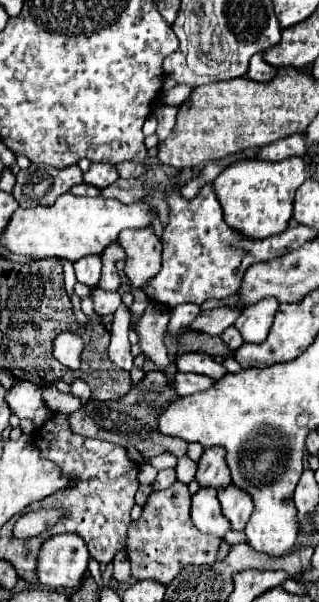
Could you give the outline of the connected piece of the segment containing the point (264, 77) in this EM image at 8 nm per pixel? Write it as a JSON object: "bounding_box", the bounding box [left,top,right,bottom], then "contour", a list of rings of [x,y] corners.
{"bounding_box":[247,53,277,83],"contour":[[[261,53],[253,55],[253,59],[251,59],[251,63],[249,63],[249,71],[247,71],[247,77],[249,77],[249,79],[265,83],[265,81],[271,81],[275,75],[277,75],[277,67],[265,63]]]}

